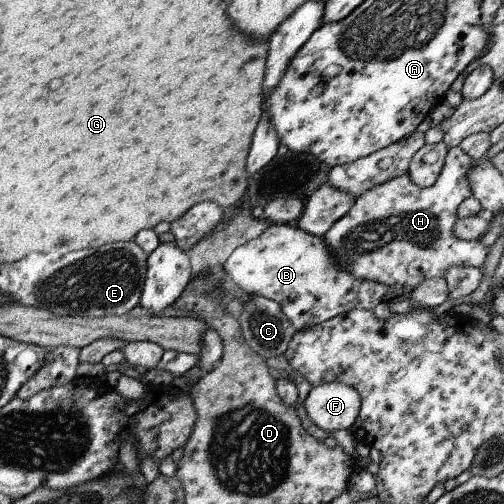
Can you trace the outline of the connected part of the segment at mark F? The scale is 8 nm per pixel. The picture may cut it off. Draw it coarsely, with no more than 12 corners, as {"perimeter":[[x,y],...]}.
{"perimeter":[[345,383],[312,387],[302,403],[321,430],[348,430],[360,408]]}

